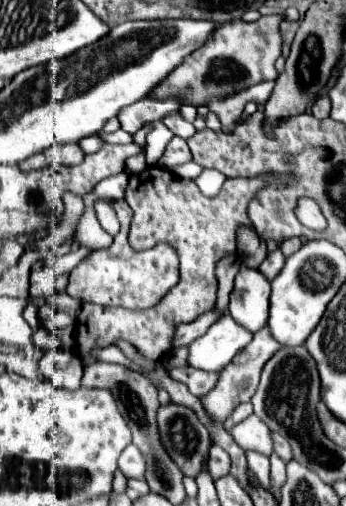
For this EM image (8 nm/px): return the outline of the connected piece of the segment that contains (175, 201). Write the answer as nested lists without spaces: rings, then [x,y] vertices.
[[[148,167],[142,173],[130,175],[124,197],[134,211],[129,243],[138,251],[149,249],[159,242],[176,247],[180,255],[180,283],[170,289],[158,305],[144,311],[130,311],[122,307],[110,309],[84,303],[76,319],[76,345],[82,363],[94,363],[94,349],[114,345],[120,339],[128,341],[144,359],[162,359],[172,349],[176,325],[190,323],[198,319],[200,313],[214,307],[218,289],[216,263],[226,255],[236,255],[236,231],[240,227],[254,227],[248,219],[248,203],[256,191],[264,187],[264,183],[264,177],[226,179],[216,197],[206,197],[194,181],[180,179],[162,167]]]

